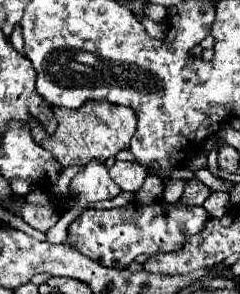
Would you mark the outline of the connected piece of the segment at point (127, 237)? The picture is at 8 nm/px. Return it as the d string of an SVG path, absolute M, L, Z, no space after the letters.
M129 203L127 207L119 209L87 209L69 225L67 231L71 244L81 254L91 257L99 265L125 269L141 253L155 255L177 251L189 237L203 229L207 217L209 215L203 207L187 207L181 203L151 203L145 207Z

